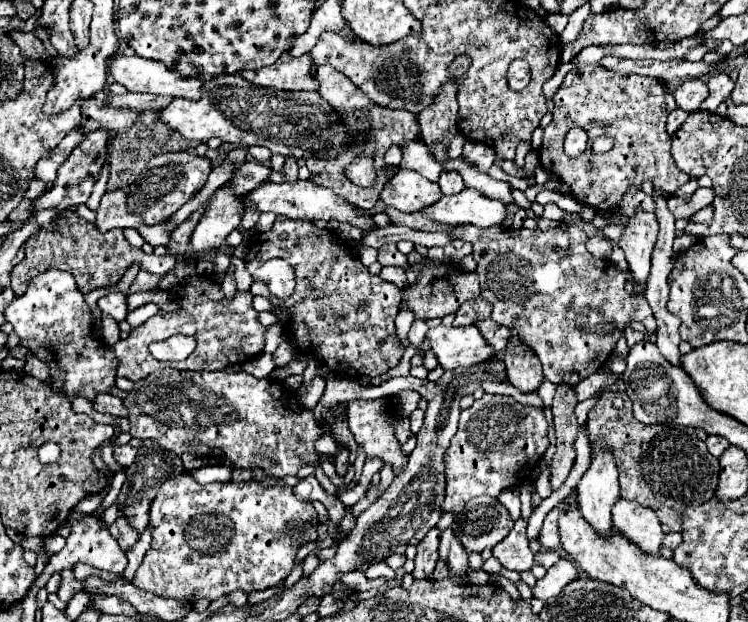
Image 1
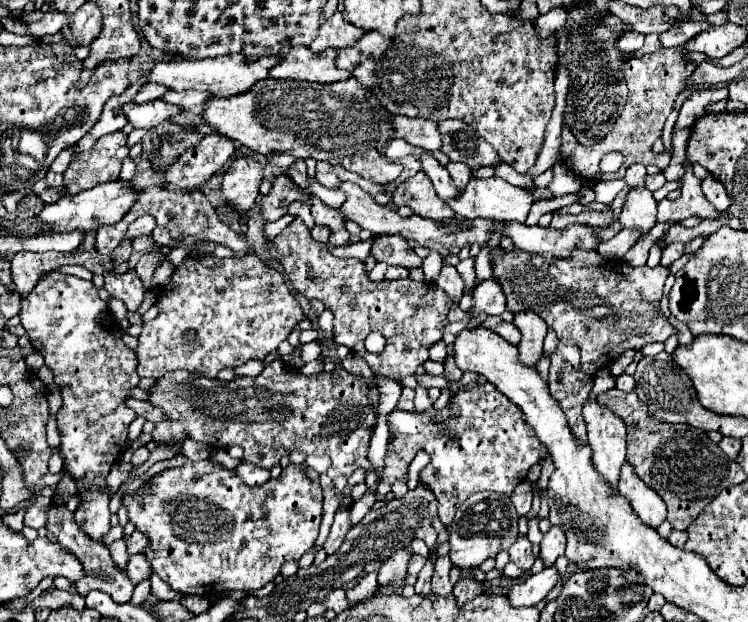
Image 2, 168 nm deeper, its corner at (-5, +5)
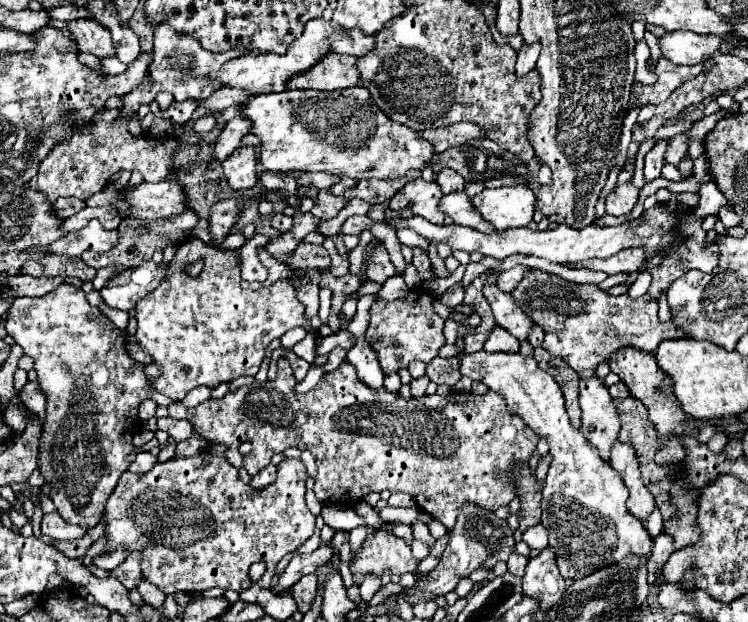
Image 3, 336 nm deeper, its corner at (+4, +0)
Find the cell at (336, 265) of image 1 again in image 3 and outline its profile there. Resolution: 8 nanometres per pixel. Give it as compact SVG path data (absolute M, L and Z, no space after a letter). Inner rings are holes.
M419 286L409 292L407 300L375 300L371 306L371 322L365 338L375 348L385 374L399 372L399 368L407 368L413 360L431 362L439 354L439 348L445 344L445 320L433 312L431 300L433 296L429 296L429 292Z

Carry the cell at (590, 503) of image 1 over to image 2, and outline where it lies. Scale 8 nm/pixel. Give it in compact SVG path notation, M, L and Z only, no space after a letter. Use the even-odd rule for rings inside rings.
M594 399L584 403L582 417L588 427L588 445L592 449L594 469L610 487L618 485L620 467L626 461L626 427L610 409L600 407Z

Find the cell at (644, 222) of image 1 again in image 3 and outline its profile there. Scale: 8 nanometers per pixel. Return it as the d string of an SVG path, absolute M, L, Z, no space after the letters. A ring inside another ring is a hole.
M627 182L623 186L615 186L615 190L605 198L607 214L627 216L633 210L633 206L637 204L637 196L639 196L639 188L633 186L631 182Z

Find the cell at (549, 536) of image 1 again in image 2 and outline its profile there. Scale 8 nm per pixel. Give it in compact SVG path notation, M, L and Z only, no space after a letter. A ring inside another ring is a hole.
M552 525L548 529L548 533L544 533L544 539L540 543L540 557L544 559L546 567L552 567L554 561L564 555L564 547L566 547L566 537L564 531L556 525Z

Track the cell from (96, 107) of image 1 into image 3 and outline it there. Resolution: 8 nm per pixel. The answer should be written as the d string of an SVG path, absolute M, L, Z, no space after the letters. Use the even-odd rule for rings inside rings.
M185 100L185 102L175 102L169 110L165 110L165 112L161 112L161 116L163 118L171 118L171 122L173 124L185 124L185 122L189 122L191 120L191 116L193 116L193 112L195 112L195 108L199 106L199 102L197 100Z

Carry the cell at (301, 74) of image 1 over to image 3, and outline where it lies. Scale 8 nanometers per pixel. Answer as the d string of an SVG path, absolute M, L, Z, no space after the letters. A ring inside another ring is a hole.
M329 54L315 66L315 70L309 70L307 74L299 74L299 78L291 80L289 90L343 90L359 84L359 70L355 68L357 56L345 56L345 54Z

